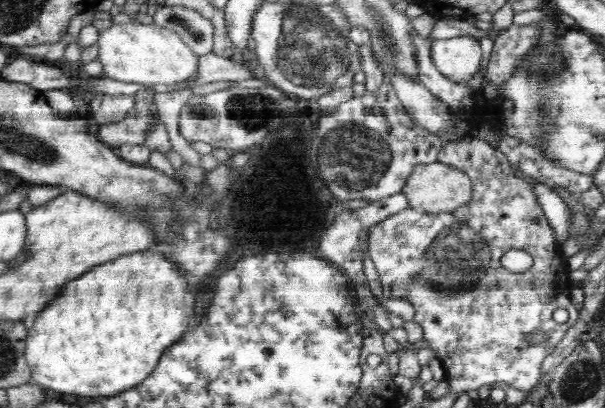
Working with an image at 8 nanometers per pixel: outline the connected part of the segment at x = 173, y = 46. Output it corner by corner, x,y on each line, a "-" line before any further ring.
133,20
124,24
111,24
110,28
100,31
98,40
100,56
105,77
120,82
137,82
152,87
153,85
176,85
187,81
199,67
199,58
180,38
180,35
156,23
143,24

